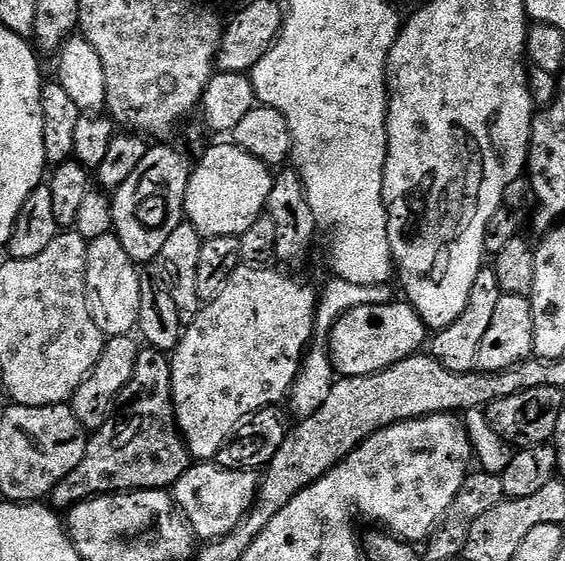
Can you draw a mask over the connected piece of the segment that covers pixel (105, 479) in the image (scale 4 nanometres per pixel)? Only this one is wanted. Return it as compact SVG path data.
M148 345L138 350L135 373L123 389L119 406L98 431L89 435L83 461L79 461L79 465L75 465L75 469L71 469L71 473L67 473L67 477L63 477L59 485L55 485L51 496L54 508L68 509L82 503L84 499L93 499L97 495L115 495L119 491L160 491L172 488L173 484L179 481L181 474L191 466L191 456L173 412L172 372L173 365L166 352Z

